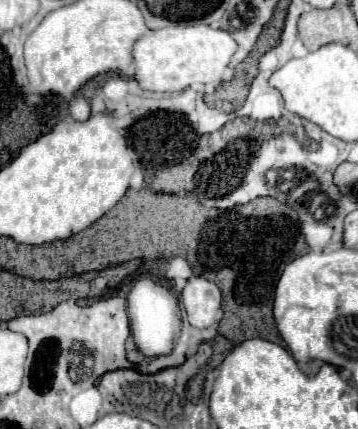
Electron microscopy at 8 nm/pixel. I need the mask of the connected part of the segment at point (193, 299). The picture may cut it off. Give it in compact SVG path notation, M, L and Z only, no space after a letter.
M193 277L183 289L183 305L187 311L187 321L193 327L211 327L217 321L221 309L221 291L213 281Z

